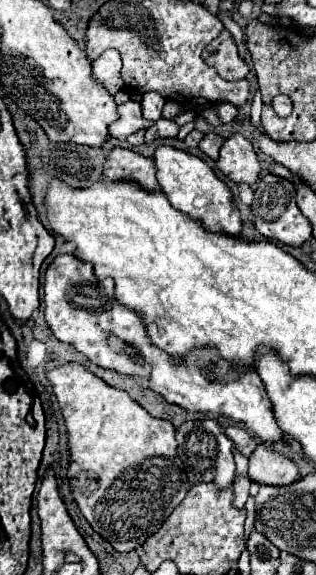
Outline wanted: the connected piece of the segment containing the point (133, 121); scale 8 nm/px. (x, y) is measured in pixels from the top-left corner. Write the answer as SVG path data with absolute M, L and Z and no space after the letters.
M128 100L126 104L120 104L118 114L120 114L120 120L116 120L110 126L110 136L114 136L114 138L126 138L138 130L148 130L154 124L152 120L146 120L142 116L140 104L132 102L132 100Z

